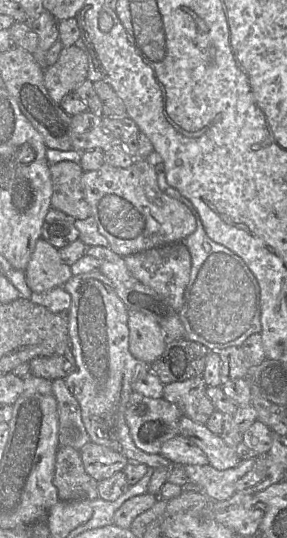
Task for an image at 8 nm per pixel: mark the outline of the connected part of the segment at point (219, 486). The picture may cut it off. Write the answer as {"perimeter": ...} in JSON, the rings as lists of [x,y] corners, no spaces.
{"perimeter":[[[253,458],[243,460],[236,467],[221,471],[209,464],[183,467],[189,479],[189,487],[193,487],[213,501],[225,501],[236,493],[236,482],[252,469],[254,463]]]}

